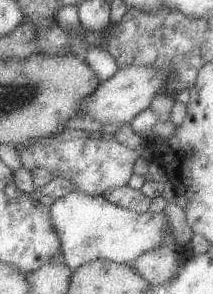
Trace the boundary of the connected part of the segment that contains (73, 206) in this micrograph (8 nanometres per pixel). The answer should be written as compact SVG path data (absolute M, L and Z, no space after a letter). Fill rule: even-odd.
M78 190L56 199L51 206L53 220L64 243L66 263L74 271L99 259L134 265L143 254L159 250L174 240L173 226L164 211L141 214L113 204L106 196L93 196Z

